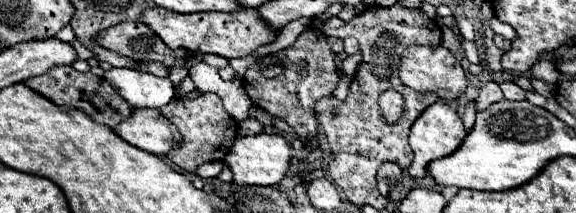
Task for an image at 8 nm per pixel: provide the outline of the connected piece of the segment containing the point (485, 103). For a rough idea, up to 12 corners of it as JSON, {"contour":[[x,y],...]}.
{"contour":[[489,81],[481,87],[477,111],[489,107],[489,103],[501,101],[503,93],[499,83]]}

